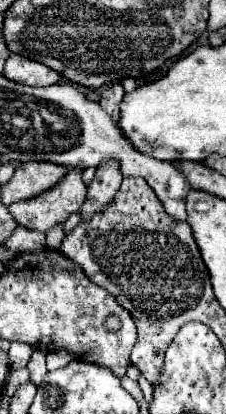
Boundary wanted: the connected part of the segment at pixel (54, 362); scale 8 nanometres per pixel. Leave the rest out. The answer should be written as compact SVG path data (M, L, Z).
M52 351L48 353L46 361L48 361L48 371L54 371L54 369L60 369L60 367L66 367L70 361L74 361L76 355L74 353L68 353L68 351Z

